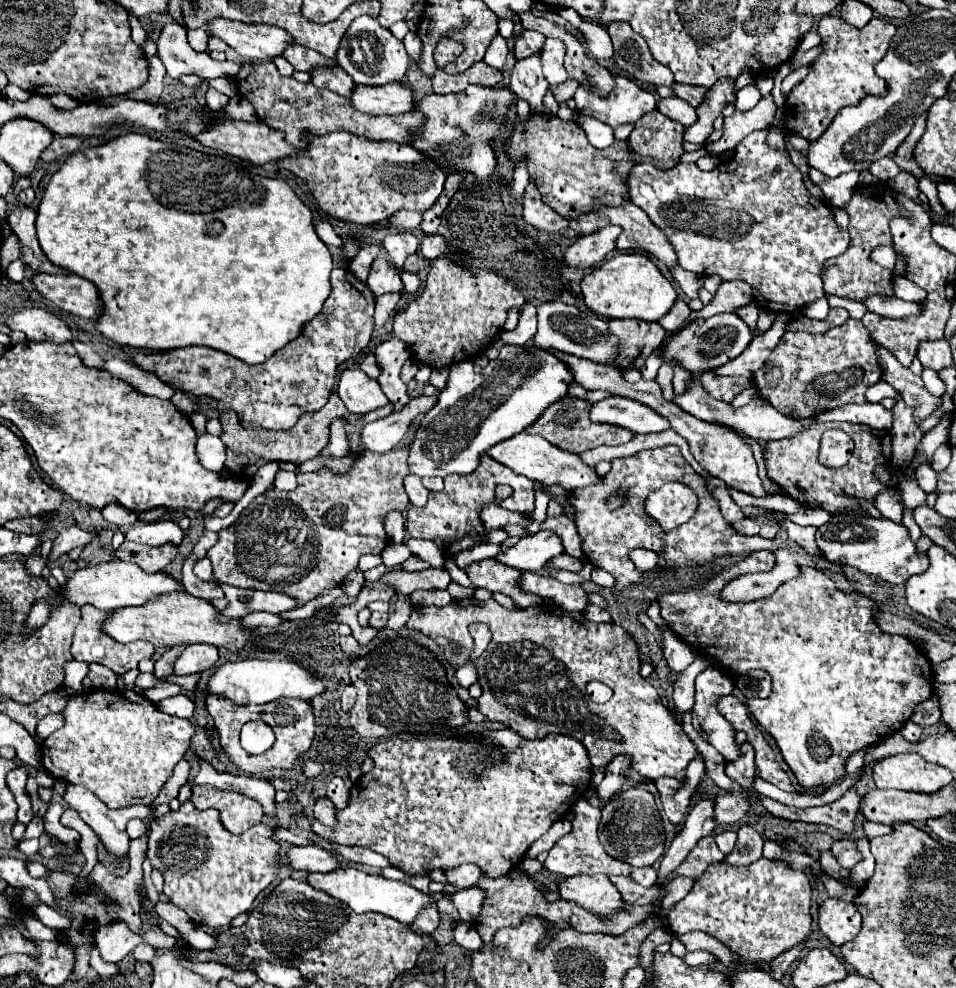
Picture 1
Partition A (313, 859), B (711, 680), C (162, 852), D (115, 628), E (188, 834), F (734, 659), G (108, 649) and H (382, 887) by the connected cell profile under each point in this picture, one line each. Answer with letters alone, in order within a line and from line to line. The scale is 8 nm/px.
A
B
C E
D
F
G
H

